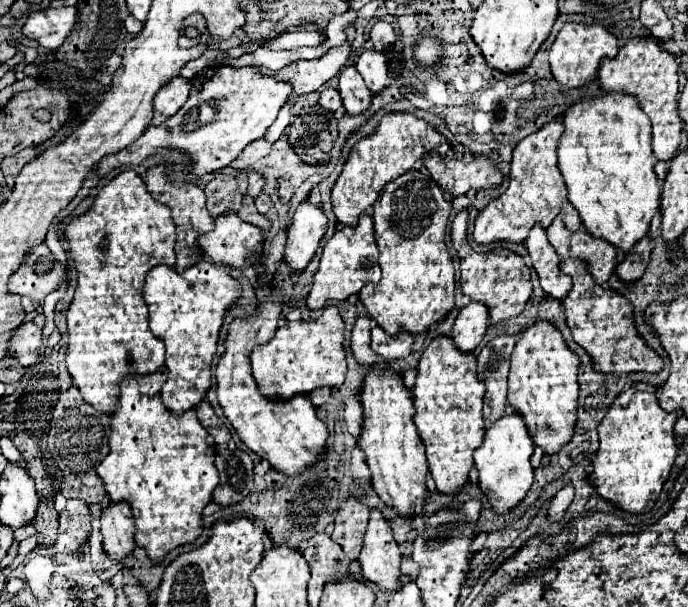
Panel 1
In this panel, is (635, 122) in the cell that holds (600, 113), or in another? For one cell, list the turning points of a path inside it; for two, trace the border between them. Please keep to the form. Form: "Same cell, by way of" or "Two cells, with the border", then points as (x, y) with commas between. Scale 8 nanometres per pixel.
Same cell, by way of (619, 109)

